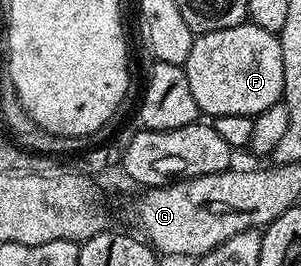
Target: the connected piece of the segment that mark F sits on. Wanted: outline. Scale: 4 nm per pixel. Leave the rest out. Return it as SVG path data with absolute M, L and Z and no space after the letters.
M243 22L215 32L195 35L186 63L188 86L196 98L199 113L213 118L224 114L256 117L282 100L284 58L282 42L275 33Z

